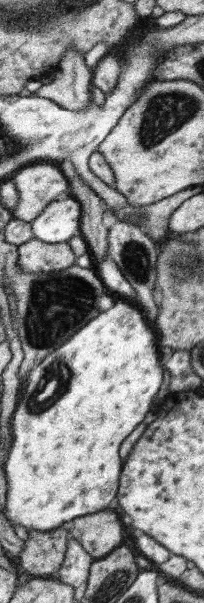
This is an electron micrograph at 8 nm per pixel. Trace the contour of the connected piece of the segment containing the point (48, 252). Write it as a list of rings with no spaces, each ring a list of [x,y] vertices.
[[[36,238],[17,247],[17,266],[24,272],[56,272],[75,264],[76,258],[68,242],[48,244]]]

